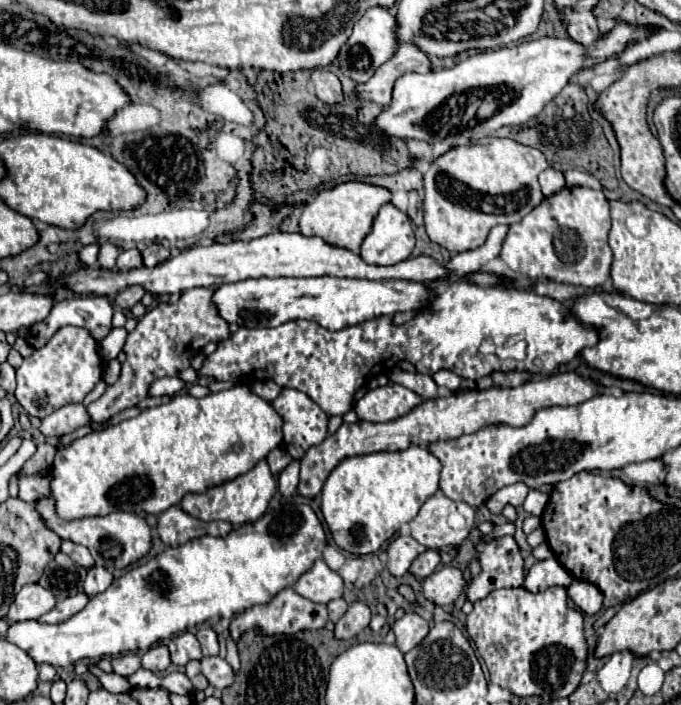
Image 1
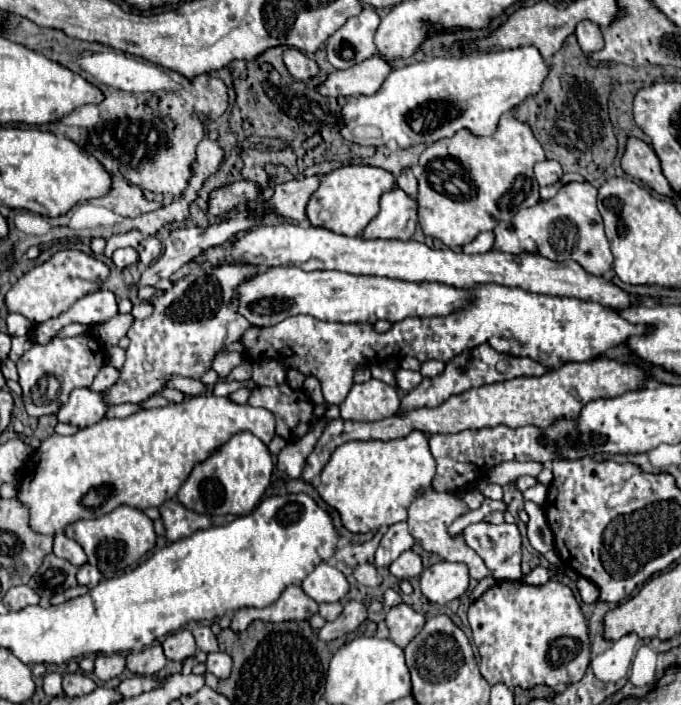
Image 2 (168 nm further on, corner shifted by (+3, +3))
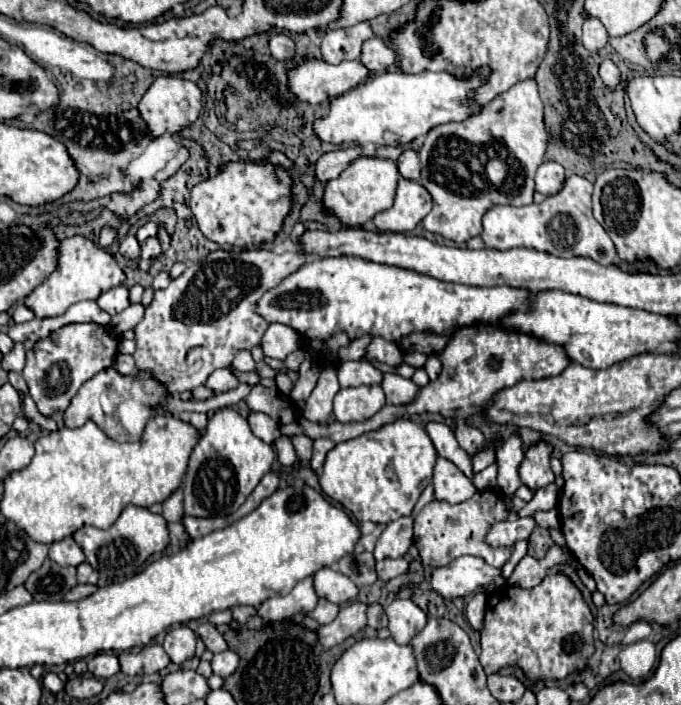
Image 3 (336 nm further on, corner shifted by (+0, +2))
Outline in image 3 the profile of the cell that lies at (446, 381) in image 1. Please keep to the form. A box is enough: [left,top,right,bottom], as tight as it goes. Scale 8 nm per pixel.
[424,355,442,381]

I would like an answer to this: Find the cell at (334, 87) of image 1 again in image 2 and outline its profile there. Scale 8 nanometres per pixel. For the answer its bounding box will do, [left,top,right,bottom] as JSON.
[283,48,317,80]

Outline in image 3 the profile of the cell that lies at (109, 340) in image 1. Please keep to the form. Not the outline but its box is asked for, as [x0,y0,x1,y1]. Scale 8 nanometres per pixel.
[110,305,144,335]

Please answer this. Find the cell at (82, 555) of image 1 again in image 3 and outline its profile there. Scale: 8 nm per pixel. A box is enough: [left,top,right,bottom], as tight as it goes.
[50,537,86,567]

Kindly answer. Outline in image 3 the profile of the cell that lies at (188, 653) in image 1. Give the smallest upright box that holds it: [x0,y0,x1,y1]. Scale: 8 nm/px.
[164,625,196,665]

